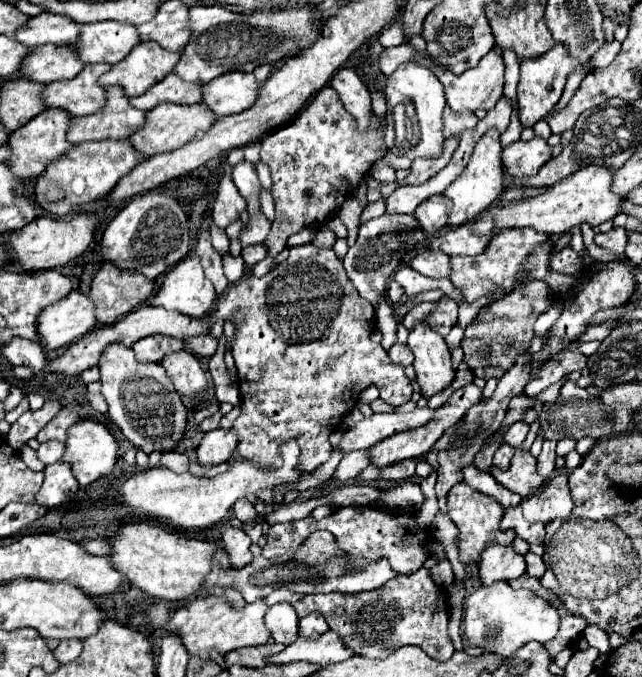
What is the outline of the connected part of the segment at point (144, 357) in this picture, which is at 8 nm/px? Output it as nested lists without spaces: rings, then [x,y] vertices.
[[[143,337],[133,345],[133,351],[139,361],[151,361],[151,363],[161,363],[163,355],[181,351],[183,345],[179,339],[173,337]]]

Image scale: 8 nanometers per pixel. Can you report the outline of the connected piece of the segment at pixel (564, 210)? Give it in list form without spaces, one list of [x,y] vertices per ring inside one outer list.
[[[587,165],[579,173],[573,173],[573,177],[567,177],[565,181],[553,185],[545,195],[517,201],[513,205],[501,207],[495,205],[487,209],[479,219],[477,219],[477,233],[489,233],[493,227],[499,229],[513,229],[513,227],[533,227],[541,233],[567,233],[571,227],[589,223],[593,227],[611,221],[621,213],[621,205],[625,197],[617,195],[611,191],[615,171],[611,167],[601,167],[601,165]]]

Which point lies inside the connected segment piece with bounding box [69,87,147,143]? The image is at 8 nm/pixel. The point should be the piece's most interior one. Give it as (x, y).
(119, 120)

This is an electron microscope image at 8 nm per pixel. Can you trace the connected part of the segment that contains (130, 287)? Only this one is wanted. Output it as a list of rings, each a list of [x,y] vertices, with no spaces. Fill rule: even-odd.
[[[103,263],[91,283],[91,297],[97,303],[97,321],[103,325],[117,323],[121,317],[147,303],[153,291],[155,283],[141,273]]]

